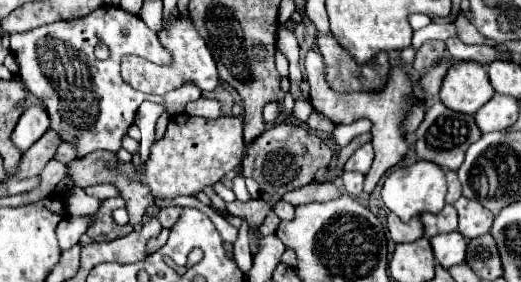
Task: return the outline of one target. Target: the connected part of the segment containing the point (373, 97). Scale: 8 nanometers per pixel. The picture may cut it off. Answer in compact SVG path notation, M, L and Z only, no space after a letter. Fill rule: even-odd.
M309 50L305 56L305 74L307 74L307 82L311 86L311 104L315 110L323 112L325 116L329 116L329 120L333 120L335 124L351 124L359 118L369 118L373 122L371 134L373 134L373 142L375 142L375 162L369 170L369 174L365 176L365 192L369 194L375 184L379 182L379 178L385 174L387 168L395 166L405 154L407 154L407 142L399 130L399 124L405 118L405 96L411 94L411 80L405 74L403 66L391 68L389 74L389 82L383 88L383 92L379 94L347 94L347 96L337 96L325 82L325 74L323 74L323 56L319 52Z

